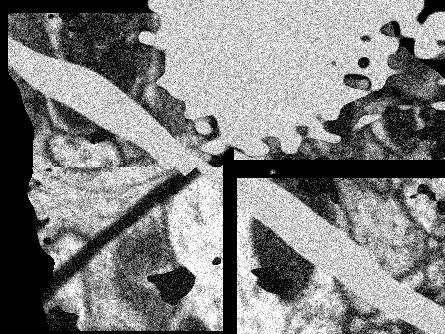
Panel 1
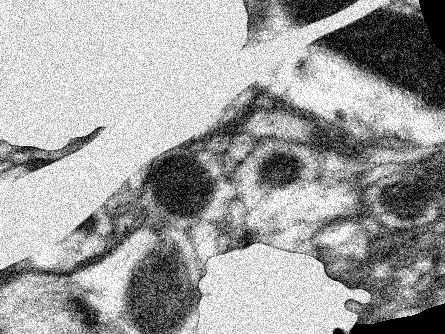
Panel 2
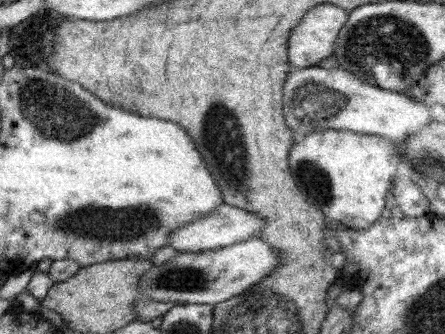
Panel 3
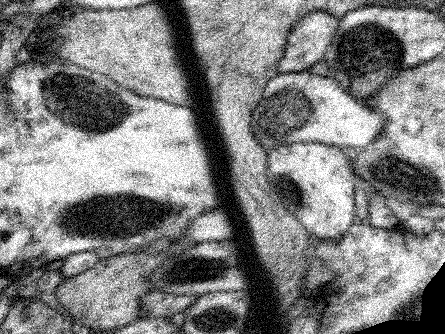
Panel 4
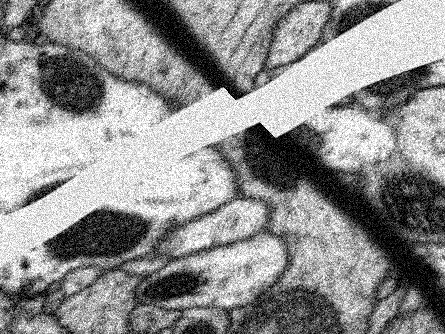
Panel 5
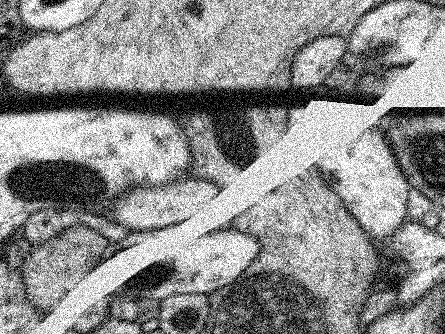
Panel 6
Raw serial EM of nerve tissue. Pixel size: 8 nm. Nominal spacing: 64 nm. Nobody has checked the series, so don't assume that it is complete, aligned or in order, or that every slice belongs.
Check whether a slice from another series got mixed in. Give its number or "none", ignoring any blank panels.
2

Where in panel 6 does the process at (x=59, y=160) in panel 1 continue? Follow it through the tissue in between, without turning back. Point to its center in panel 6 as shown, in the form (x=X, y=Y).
(x=314, y=65)

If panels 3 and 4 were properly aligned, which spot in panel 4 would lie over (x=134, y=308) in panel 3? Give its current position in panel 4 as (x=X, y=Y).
(x=155, y=301)

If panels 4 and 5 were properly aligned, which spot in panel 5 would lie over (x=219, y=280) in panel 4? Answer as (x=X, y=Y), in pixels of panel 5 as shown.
(x=205, y=295)

